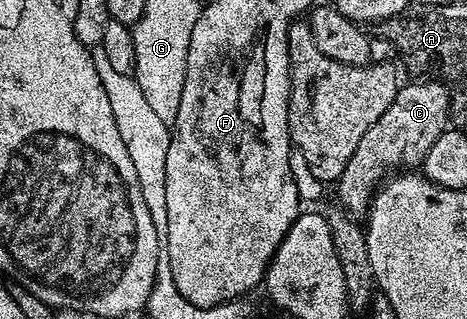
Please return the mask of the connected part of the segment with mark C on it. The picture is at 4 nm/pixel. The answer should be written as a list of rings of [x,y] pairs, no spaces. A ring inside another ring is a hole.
[[[438,80],[411,81],[415,82],[408,86],[407,83],[400,85],[393,104],[389,104],[381,120],[377,120],[377,124],[373,124],[373,128],[369,128],[369,132],[361,136],[353,156],[349,156],[349,164],[345,164],[345,172],[341,172],[337,183],[338,205],[352,216],[363,216],[370,211],[371,199],[388,176],[408,168],[422,167],[437,136],[441,136],[448,129],[451,96],[447,87]]]

